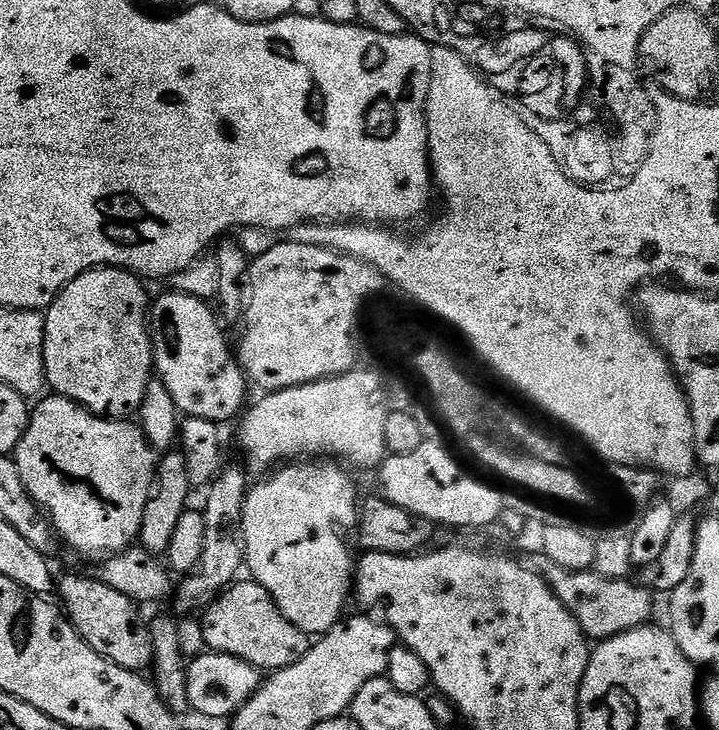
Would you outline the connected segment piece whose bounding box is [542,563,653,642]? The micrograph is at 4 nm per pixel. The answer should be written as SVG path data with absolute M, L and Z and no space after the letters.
M545 563L542 568L544 581L552 588L552 593L570 610L578 626L589 641L609 640L632 628L643 628L652 616L652 596L644 588L635 588L631 579L611 580L600 576L594 570L571 572L557 564Z

